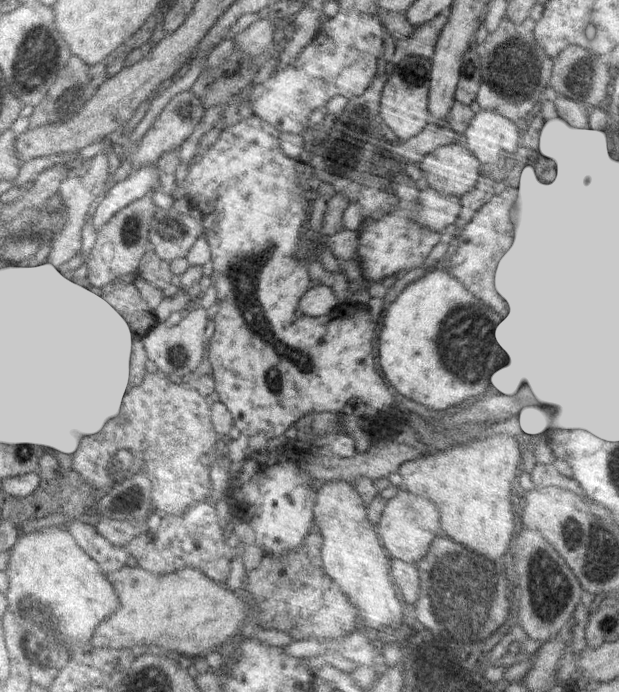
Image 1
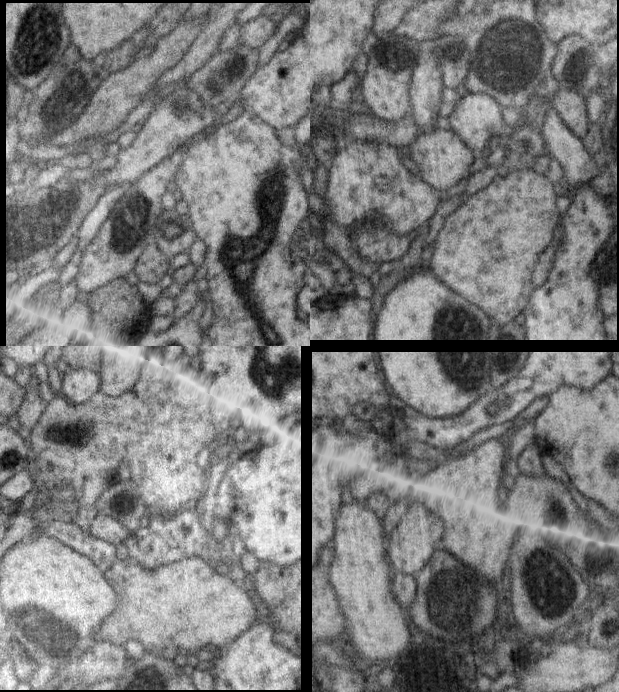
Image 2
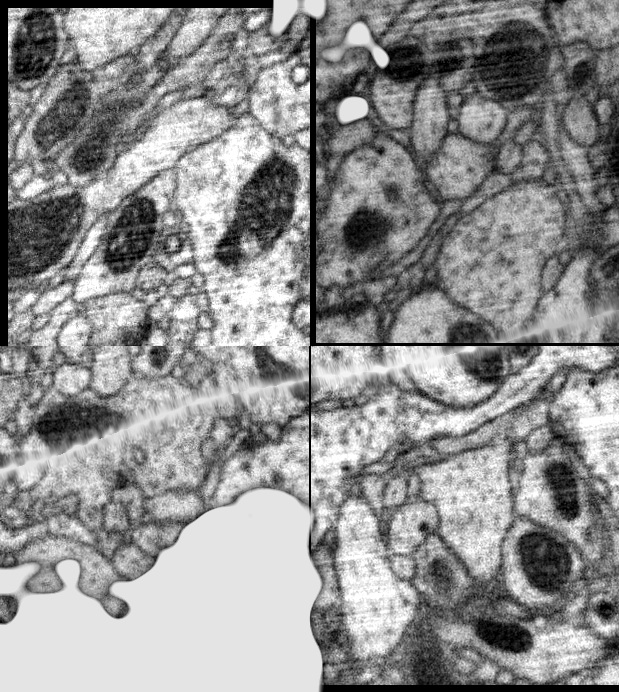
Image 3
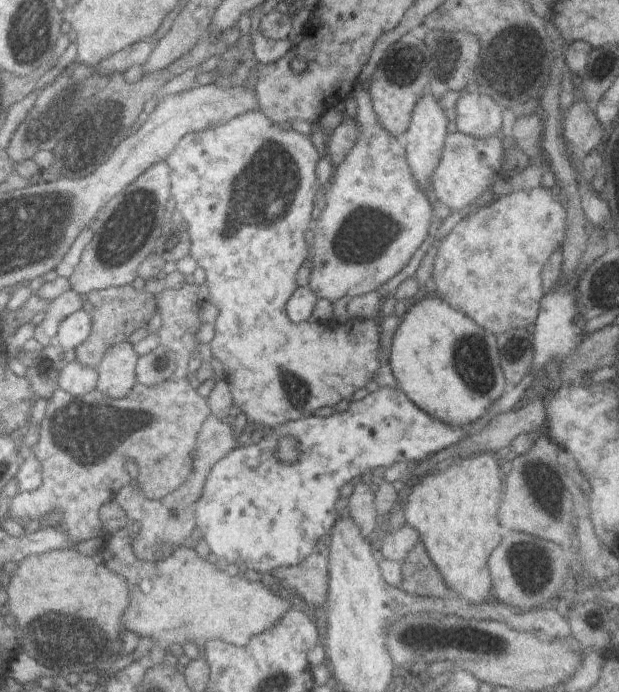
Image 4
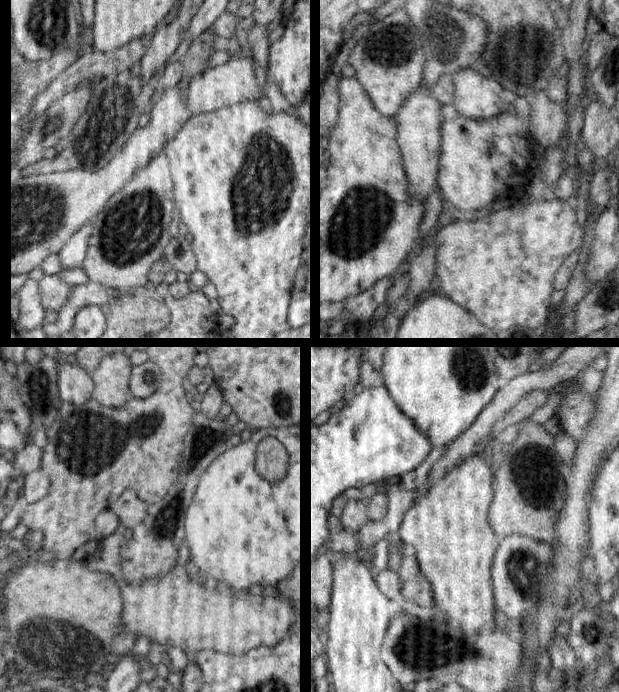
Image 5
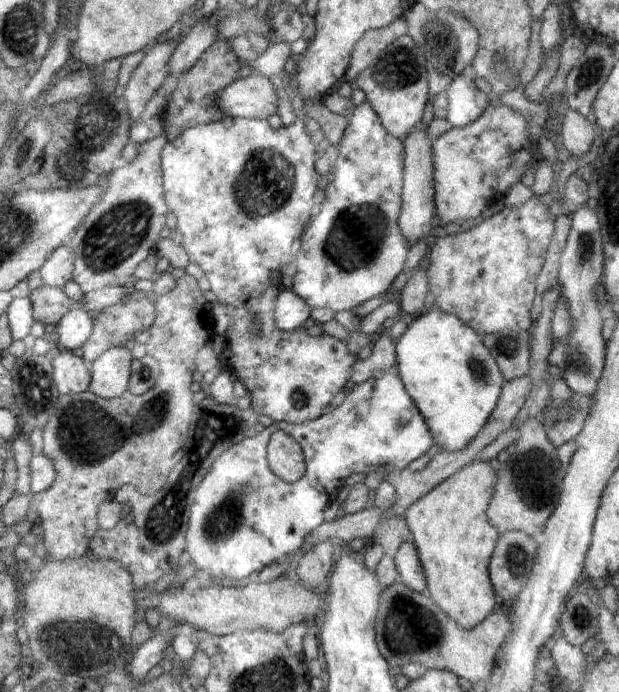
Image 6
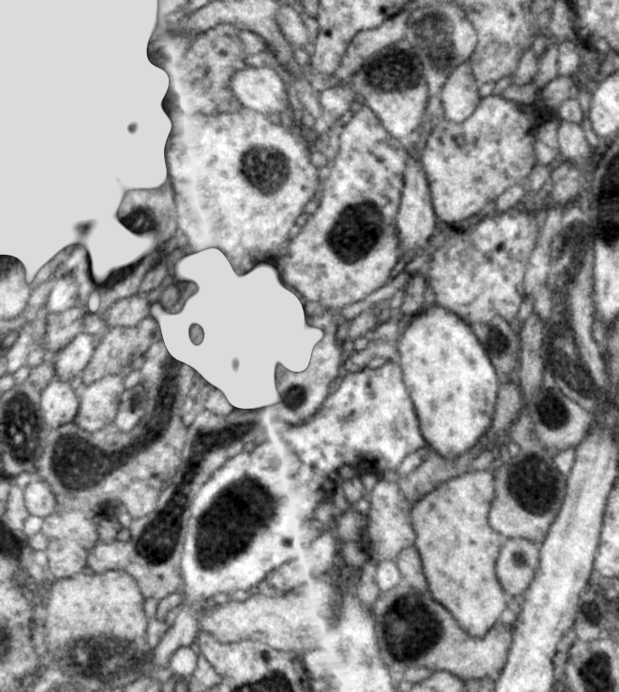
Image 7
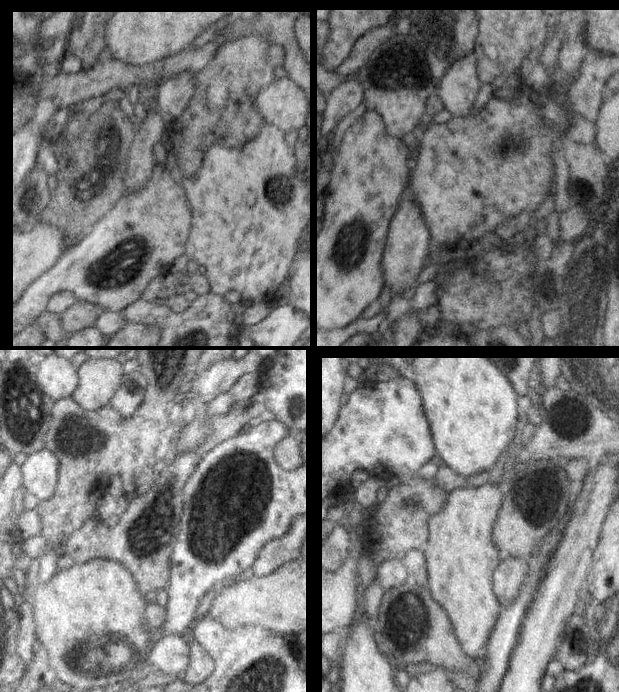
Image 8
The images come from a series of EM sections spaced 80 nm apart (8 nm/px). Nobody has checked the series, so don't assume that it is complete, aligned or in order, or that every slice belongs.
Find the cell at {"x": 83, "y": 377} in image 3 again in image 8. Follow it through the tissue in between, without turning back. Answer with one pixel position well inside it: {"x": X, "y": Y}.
{"x": 57, "y": 376}

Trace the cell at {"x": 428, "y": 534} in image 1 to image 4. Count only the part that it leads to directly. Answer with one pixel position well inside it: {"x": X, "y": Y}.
{"x": 397, "y": 544}

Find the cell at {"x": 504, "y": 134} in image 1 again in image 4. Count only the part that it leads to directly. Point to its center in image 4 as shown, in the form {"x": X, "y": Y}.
{"x": 479, "y": 116}

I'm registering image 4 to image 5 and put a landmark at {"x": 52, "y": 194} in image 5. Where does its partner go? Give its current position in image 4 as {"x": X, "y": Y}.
{"x": 38, "y": 209}

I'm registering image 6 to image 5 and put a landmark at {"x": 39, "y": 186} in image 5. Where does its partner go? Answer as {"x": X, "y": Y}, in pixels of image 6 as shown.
{"x": 24, "y": 201}

